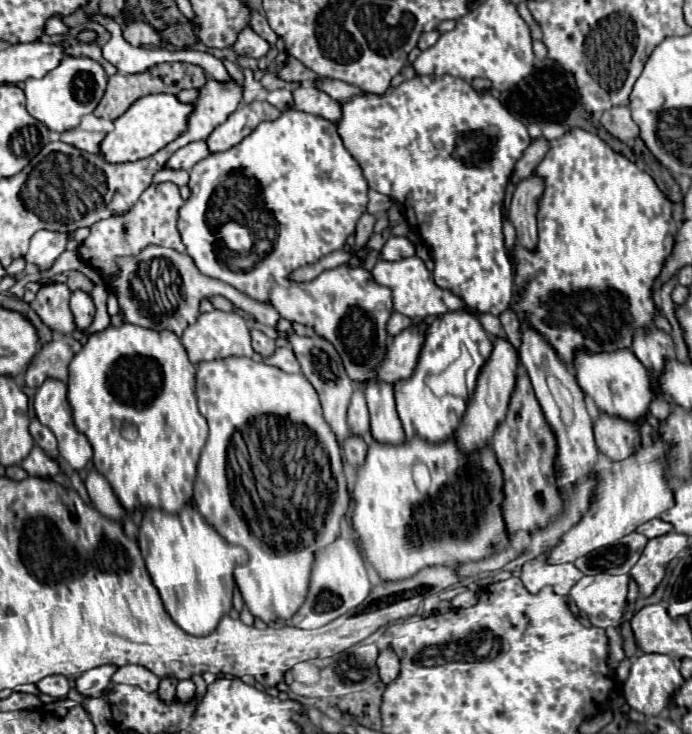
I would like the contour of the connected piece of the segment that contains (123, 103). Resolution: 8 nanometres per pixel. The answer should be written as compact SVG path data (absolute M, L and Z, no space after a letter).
M171 62L171 64L159 64L153 66L141 74L113 74L109 76L107 82L107 90L103 100L99 102L99 106L95 108L95 116L99 118L107 118L107 120L117 120L121 114L127 112L127 108L147 96L147 94L159 94L159 92L169 92L169 94L179 94L185 88L201 88L205 84L207 76L205 70L201 66L193 66L193 64L185 64L185 62Z

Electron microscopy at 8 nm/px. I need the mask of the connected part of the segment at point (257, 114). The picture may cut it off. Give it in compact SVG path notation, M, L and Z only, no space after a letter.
M259 100L237 108L227 118L227 122L223 122L221 126L217 126L209 134L209 138L205 140L207 146L209 146L209 152L229 150L231 146L239 144L259 122L277 120L279 116L281 116L281 112L275 106L271 106L269 102L259 102Z

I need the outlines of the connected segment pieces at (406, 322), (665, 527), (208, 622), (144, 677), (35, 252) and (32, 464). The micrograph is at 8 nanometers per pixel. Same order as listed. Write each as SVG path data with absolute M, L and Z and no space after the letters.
M391 314L391 318L389 318L389 326L387 326L387 330L389 330L389 336L397 336L401 330L405 330L405 328L409 328L411 326L411 320L407 318L407 316L403 316L403 314Z
M653 518L653 520L649 520L649 522L645 522L645 524L641 524L637 528L637 532L645 534L649 540L651 538L659 538L663 534L669 534L671 530L673 530L673 526L669 526L669 522L663 522L661 518Z
M187 504L179 514L165 514L161 510L147 508L139 526L137 542L147 572L173 622L191 636L211 634L219 620L233 608L233 568L239 560L247 560L247 552L241 546L227 544L201 518L193 504Z
M127 664L113 674L113 684L131 684L131 686L139 686L145 692L157 692L159 678L143 666Z
M39 230L31 238L31 246L25 254L25 260L37 264L41 270L51 268L51 264L65 252L65 244L67 244L67 234Z
M33 446L29 456L19 464L29 476L39 476L39 478L53 478L59 472L59 462L51 460L45 456L45 452L39 446Z

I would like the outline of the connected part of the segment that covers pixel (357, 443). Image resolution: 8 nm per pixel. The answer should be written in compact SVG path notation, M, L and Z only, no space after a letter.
M349 436L345 438L345 442L341 444L341 452L345 462L349 462L351 466L361 466L365 462L365 454L367 454L367 444L363 442L363 438L359 436Z

